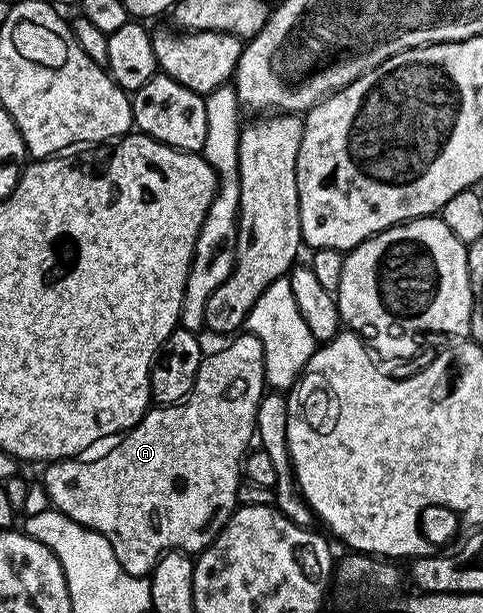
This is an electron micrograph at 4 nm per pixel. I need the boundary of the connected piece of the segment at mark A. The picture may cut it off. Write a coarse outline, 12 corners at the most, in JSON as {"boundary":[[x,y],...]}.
{"boundary":[[263,348],[43,489],[134,577],[198,555],[240,504]]}

